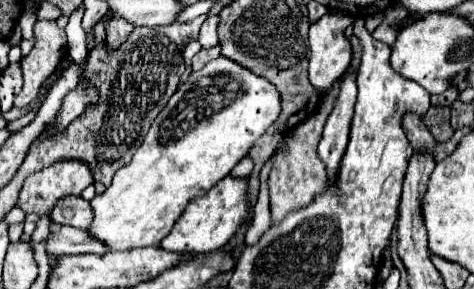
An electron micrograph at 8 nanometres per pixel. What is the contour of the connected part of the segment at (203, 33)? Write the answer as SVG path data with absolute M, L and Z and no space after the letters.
M208 16L208 20L202 24L200 28L200 44L202 48L212 48L218 44L218 22L220 18L218 16Z

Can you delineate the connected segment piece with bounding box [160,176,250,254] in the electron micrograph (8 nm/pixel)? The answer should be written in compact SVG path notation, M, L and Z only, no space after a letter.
M226 176L212 190L208 190L208 194L194 198L184 208L184 214L180 214L180 218L174 222L168 236L160 242L160 248L178 254L204 254L204 252L214 252L224 244L228 244L228 240L236 234L236 230L244 222L250 208L246 200L246 186L248 186L246 178L238 180Z

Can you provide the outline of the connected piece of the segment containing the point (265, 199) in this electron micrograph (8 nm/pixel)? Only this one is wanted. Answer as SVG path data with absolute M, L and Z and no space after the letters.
M273 157L262 167L260 172L260 192L257 202L254 206L254 217L251 226L245 235L245 244L254 245L260 239L260 236L271 225L271 214L269 204L268 176L272 168Z

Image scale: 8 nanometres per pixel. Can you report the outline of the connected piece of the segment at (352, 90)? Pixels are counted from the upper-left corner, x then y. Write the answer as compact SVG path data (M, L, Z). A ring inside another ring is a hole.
M352 68L340 82L340 92L334 102L334 110L326 120L324 134L318 146L318 154L326 164L328 178L336 174L340 158L344 156L348 144L348 134L350 134L350 124L352 124L352 114L356 104L356 74L358 68Z

